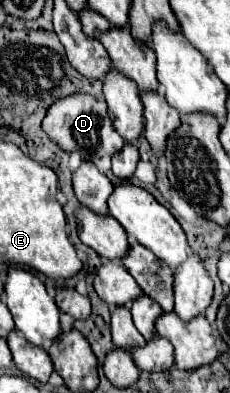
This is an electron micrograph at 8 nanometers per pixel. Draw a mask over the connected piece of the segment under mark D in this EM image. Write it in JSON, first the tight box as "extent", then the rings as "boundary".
{"extent":[43,94,125,160],"boundary":[[[71,94],[67,98],[59,98],[59,102],[53,102],[49,106],[49,110],[47,110],[45,120],[43,120],[43,130],[63,150],[79,152],[83,156],[83,160],[103,158],[105,154],[113,156],[125,144],[123,138],[113,128],[113,122],[111,122],[111,118],[107,114],[105,100],[93,98],[89,94]]]}

